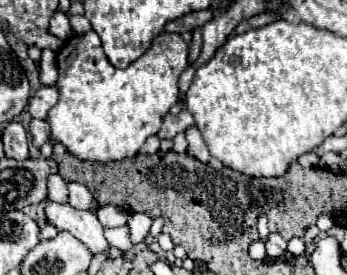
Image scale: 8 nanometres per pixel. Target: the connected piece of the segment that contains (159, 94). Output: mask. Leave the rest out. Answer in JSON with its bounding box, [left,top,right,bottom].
[48,31,188,163]

